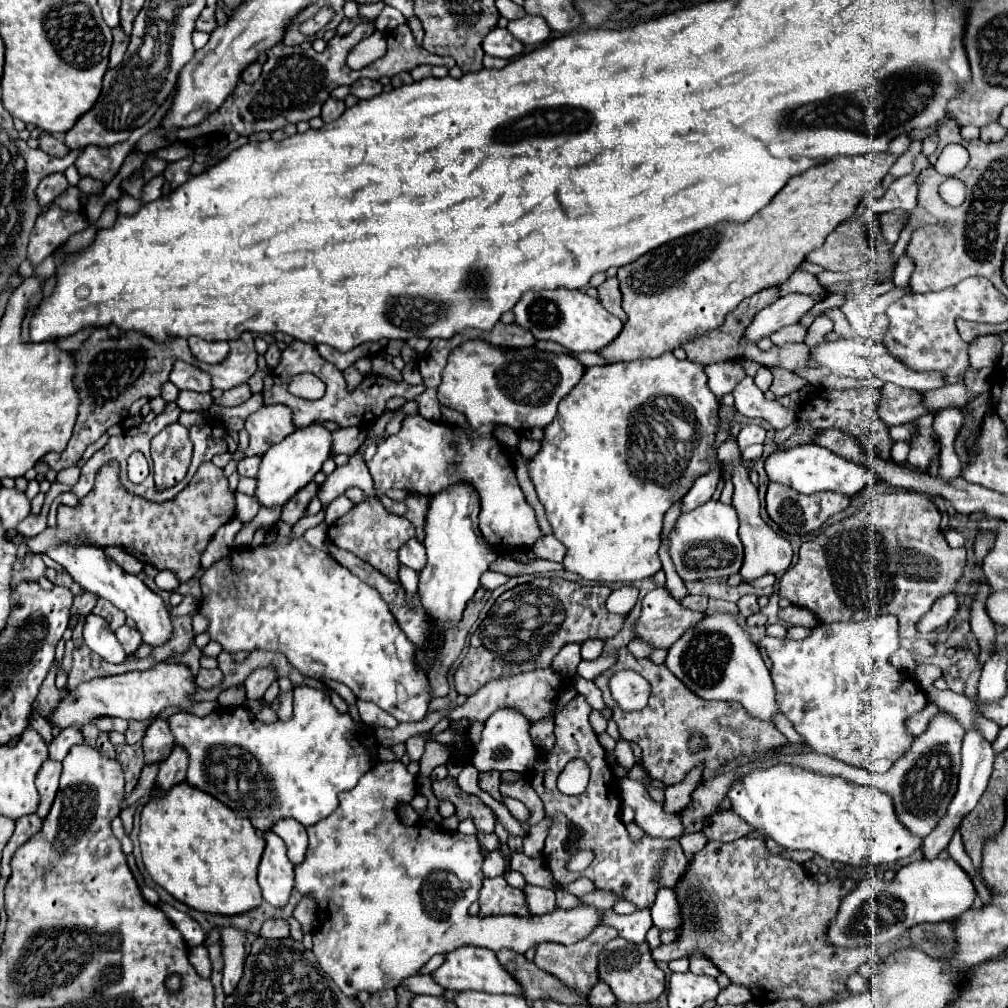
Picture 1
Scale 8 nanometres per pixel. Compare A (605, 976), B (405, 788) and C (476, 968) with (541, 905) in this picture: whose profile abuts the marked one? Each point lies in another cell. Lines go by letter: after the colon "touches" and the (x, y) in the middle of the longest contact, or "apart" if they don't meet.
A: apart
B: touches (543, 913)
C: apart

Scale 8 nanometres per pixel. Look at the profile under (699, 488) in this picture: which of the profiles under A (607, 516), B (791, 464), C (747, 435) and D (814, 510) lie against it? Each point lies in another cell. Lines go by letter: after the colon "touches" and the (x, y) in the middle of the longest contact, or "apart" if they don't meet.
A: touches (698, 477)
B: apart
C: apart
D: apart

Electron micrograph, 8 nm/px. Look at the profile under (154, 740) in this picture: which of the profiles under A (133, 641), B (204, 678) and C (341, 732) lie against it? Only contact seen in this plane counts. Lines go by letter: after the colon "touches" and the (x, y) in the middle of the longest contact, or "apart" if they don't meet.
A: apart
B: apart
C: touches (171, 732)

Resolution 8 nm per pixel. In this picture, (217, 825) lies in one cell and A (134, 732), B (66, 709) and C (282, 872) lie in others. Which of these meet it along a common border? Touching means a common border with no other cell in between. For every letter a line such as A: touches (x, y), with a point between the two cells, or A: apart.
A: apart
B: apart
C: touches (258, 867)

